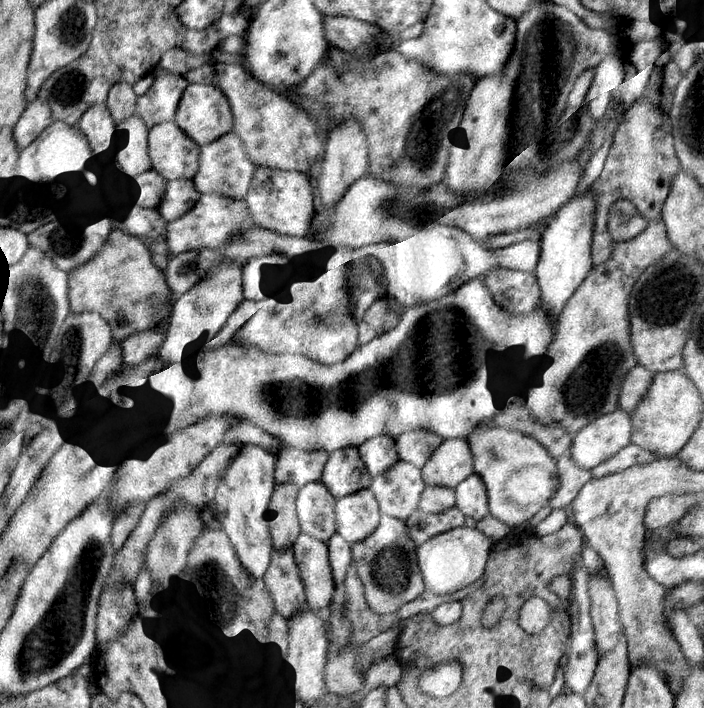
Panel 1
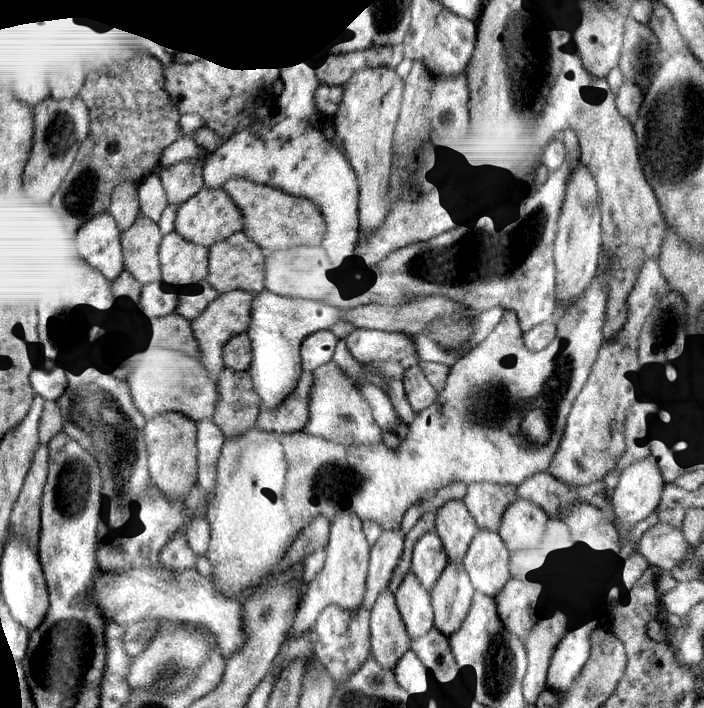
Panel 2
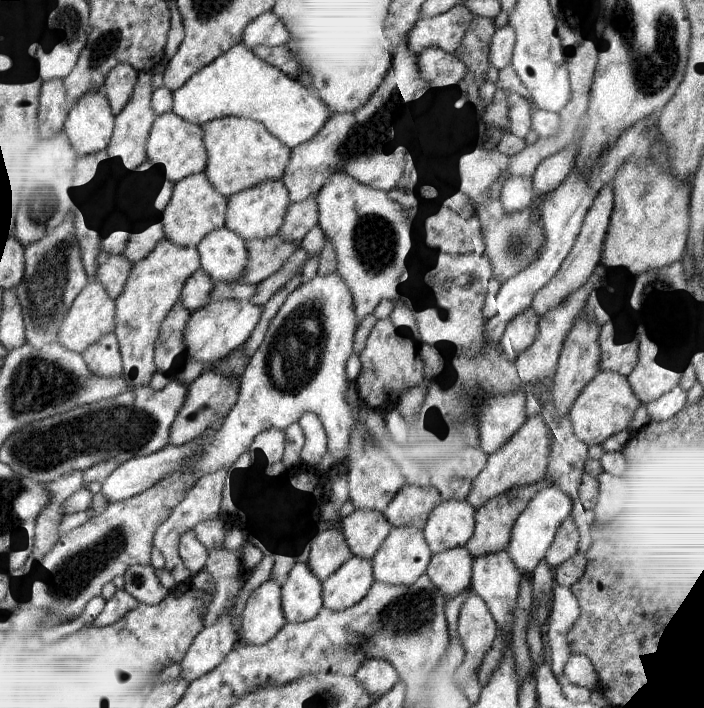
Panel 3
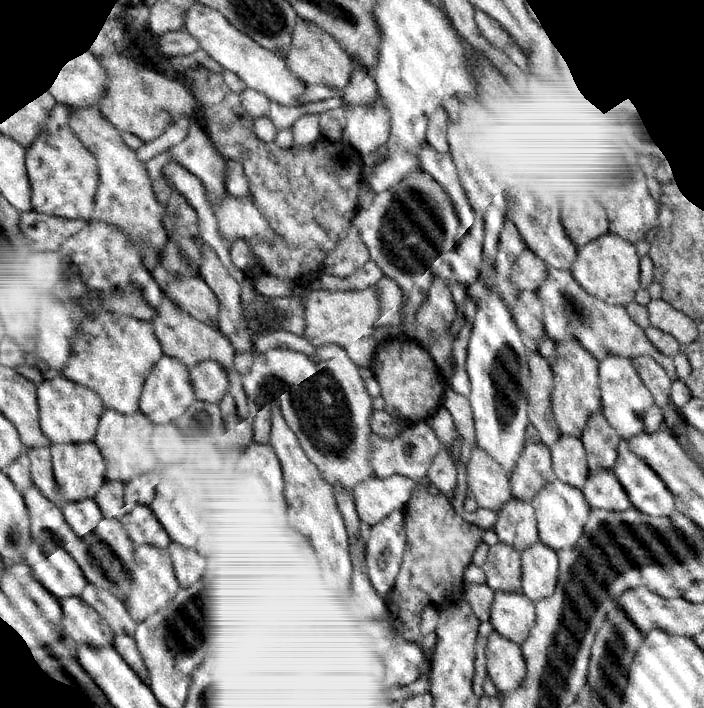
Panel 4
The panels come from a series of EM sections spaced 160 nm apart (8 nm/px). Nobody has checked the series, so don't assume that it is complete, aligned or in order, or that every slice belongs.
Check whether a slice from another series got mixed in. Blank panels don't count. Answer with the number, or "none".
none

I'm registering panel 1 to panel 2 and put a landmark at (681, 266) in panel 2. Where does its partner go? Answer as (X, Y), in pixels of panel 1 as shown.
(681, 254)

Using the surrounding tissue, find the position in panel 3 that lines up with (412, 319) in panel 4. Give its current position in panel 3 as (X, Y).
(433, 330)

